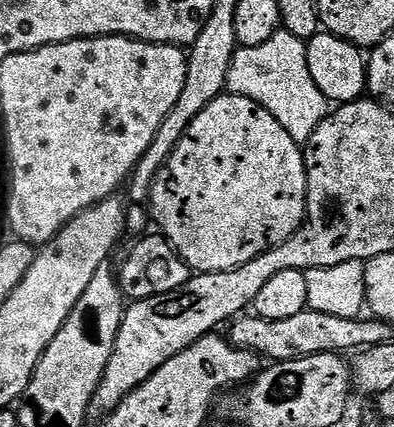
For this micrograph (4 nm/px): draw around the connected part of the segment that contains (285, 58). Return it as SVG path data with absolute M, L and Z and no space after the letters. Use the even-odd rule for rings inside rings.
M283 30L276 32L270 42L262 42L262 46L237 47L230 62L227 86L231 95L250 98L258 102L258 106L270 110L282 130L301 146L307 144L330 111L330 101L318 86L314 86L314 78L310 78L310 66L306 66L307 49L305 41Z

